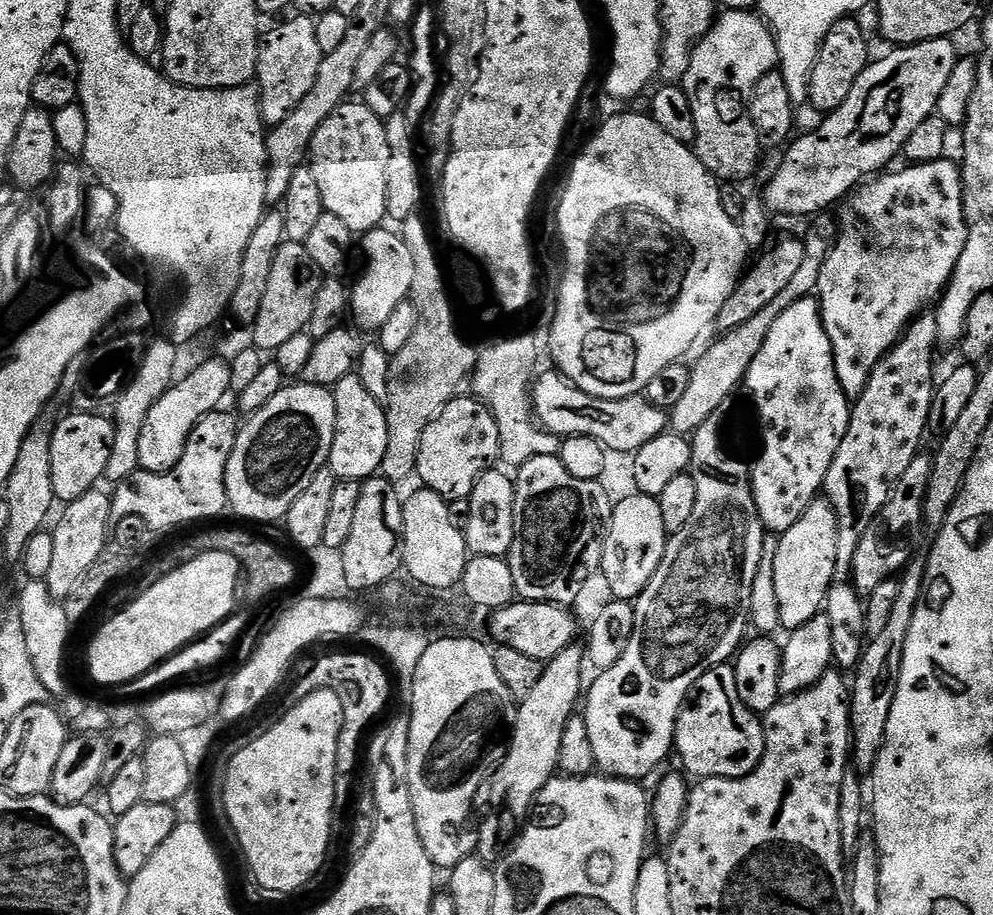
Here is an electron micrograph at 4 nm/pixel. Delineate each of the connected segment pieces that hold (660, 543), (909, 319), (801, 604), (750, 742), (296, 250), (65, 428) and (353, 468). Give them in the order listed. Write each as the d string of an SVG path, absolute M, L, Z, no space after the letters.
M631 494L625 500L617 499L612 519L607 521L600 572L608 583L611 595L617 600L635 601L642 595L650 578L658 570L666 554L669 533L662 523L662 506L659 499L643 494Z
M941 158L929 164L912 164L911 166L904 167L908 168L902 169L901 172L889 171L887 174L880 174L875 178L869 179L867 183L857 187L855 191L847 197L846 203L843 205L843 207L845 206L845 216L844 221L840 224L840 237L837 238L836 244L834 240L834 243L829 247L828 257L822 266L818 299L823 308L824 325L828 331L832 349L834 350L838 382L842 386L842 390L850 398L855 398L863 394L864 388L867 386L868 381L871 380L876 367L878 367L880 361L900 343L908 325L913 323L913 321L927 309L924 307L926 307L932 299L935 301L937 297L947 289L954 270L962 258L964 247L966 246L968 224L964 221L964 182L961 169L957 167L957 165L955 168L955 166L948 161L948 158Z
M817 498L775 541L774 587L778 594L778 614L781 629L791 630L810 622L821 615L828 602L828 591L836 579L838 558L838 522L832 503L826 498Z
M731 663L711 668L688 692L676 719L673 745L695 779L745 777L760 765L765 753L763 721L742 702Z
M285 242L278 254L274 254L274 266L270 266L270 282L266 282L266 298L262 298L258 318L250 328L251 343L261 353L269 354L275 348L290 343L300 331L303 333L307 329L316 305L316 276L317 269L304 244Z
M73 410L69 416L55 421L50 442L50 478L54 482L54 494L61 505L82 498L90 489L105 479L106 462L116 437L116 425L111 419L99 416L99 411Z
M353 374L342 378L334 385L332 397L336 403L336 433L332 449L328 455L327 467L334 470L337 480L359 480L377 475L386 455L388 423L386 408L381 401L375 400L362 386L359 375Z

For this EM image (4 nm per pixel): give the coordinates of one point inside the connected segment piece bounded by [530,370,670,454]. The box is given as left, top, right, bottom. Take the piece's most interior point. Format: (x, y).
(624, 425)

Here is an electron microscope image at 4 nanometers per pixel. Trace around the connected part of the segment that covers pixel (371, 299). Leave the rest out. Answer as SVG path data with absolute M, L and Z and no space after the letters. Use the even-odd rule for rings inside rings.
M387 227L374 228L363 233L358 244L358 252L364 255L360 264L360 273L356 281L350 284L350 316L361 329L384 328L392 320L392 315L404 304L411 294L411 282L414 277L414 262L406 242L395 231L387 232Z

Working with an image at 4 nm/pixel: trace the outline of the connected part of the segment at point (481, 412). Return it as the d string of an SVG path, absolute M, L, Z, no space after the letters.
M457 396L426 426L418 446L415 475L420 484L449 502L467 499L476 479L500 460L498 422L488 405L473 396Z

